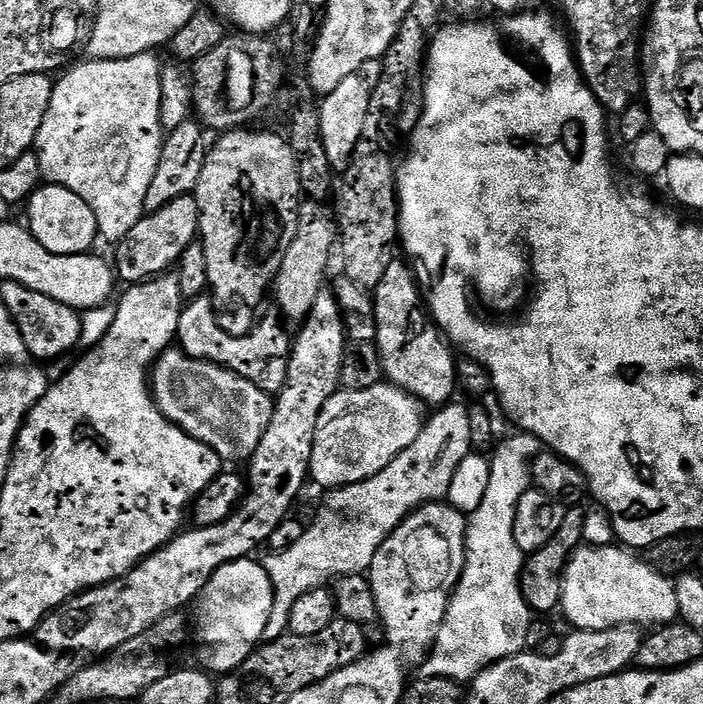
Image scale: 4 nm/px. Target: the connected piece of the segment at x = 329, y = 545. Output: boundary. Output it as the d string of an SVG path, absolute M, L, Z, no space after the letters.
M449 402L433 411L436 413L427 417L424 431L414 438L414 446L406 446L386 470L327 493L330 503L344 504L344 508L322 509L316 524L310 525L289 548L263 557L272 583L272 609L264 631L265 641L276 640L288 632L290 610L294 610L294 602L302 594L310 594L310 590L323 588L342 576L367 573L378 546L405 518L423 504L435 504L447 497L454 470L473 451L468 408L456 403Z

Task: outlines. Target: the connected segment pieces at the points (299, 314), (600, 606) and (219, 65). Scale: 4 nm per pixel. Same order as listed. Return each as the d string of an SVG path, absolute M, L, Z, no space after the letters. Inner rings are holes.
M301 203L298 234L294 234L294 242L290 242L290 250L286 250L286 258L282 258L280 273L276 276L274 285L274 297L276 296L277 302L280 303L279 315L289 325L303 325L310 310L314 310L314 301L318 298L318 294L325 291L324 279L328 276L332 247L335 249L337 244L338 224L334 219L333 209L331 207L328 209L324 204Z
M624 546L577 548L567 568L564 569L564 585L562 586L562 613L572 623L573 629L582 632L617 628L623 624L645 626L663 626L671 624L678 617L678 594L675 583L669 577L654 570L643 559L640 560L635 551Z
M264 34L235 35L225 35L214 50L202 54L190 68L195 119L216 134L231 132L262 115L284 84L284 64L275 42L268 40L272 38Z

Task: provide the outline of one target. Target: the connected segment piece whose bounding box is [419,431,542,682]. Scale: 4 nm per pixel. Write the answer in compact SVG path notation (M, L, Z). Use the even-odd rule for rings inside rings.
M517 431L515 435L508 436L505 440L503 437L491 453L490 486L482 497L482 506L478 506L478 510L474 510L467 517L468 549L464 569L460 581L456 583L456 591L452 593L452 601L448 604L444 625L440 627L436 640L432 643L432 651L419 665L421 677L441 676L447 680L470 682L481 670L489 668L497 660L516 656L528 648L528 635L534 613L524 600L524 592L520 589L520 575L524 569L526 554L514 538L514 514L518 510L518 502L522 502L522 494L526 494L533 487L532 459L542 451L542 443L529 432Z

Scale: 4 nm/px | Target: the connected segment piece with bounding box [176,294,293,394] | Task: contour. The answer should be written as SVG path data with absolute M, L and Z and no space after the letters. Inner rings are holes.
M205 294L196 300L187 301L181 307L176 340L179 348L190 358L220 364L238 373L242 378L254 382L254 386L258 386L264 392L278 394L284 389L286 382L293 341L290 339L290 332L288 336L289 329L275 315L273 316L266 317L264 321L261 319L252 331L244 336L232 336L218 322L211 295Z

